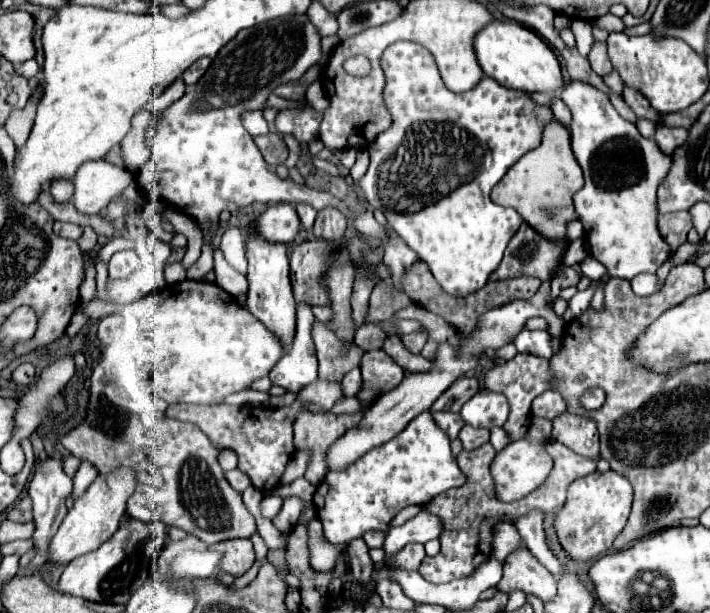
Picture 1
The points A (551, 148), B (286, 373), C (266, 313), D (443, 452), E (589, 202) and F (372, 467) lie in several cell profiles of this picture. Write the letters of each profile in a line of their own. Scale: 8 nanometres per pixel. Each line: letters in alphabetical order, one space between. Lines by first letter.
A
B
C
D F
E

